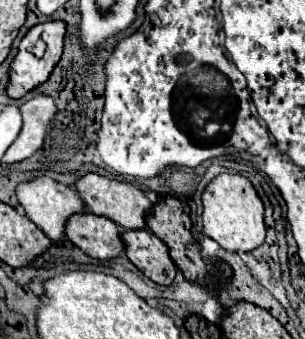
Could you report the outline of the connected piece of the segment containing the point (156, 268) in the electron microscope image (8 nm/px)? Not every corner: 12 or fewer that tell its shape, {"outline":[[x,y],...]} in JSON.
{"outline":[[146,230],[124,232],[126,256],[152,282],[170,286],[176,264]]}

